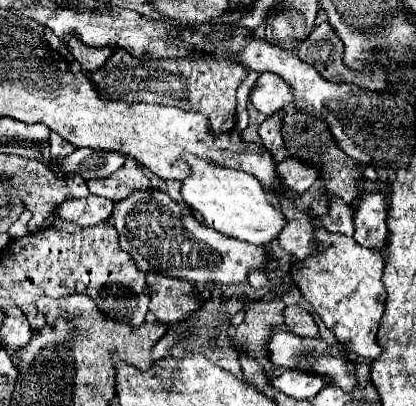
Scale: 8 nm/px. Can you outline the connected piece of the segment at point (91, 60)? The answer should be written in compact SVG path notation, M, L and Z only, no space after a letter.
M70 38L68 40L68 50L72 52L72 56L80 62L82 70L86 72L94 72L98 68L102 68L106 64L106 60L114 54L114 48L90 48L82 42L78 42L78 38Z

